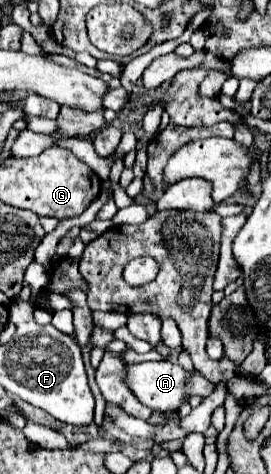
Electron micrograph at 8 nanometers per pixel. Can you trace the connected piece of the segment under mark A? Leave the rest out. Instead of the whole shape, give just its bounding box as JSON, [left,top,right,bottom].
[126,361,214,411]

